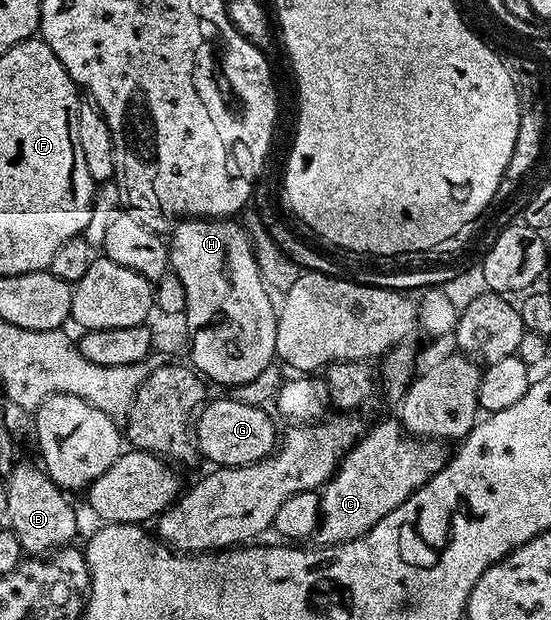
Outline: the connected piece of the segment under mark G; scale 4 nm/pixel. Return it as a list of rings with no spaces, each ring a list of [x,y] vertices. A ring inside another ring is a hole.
[[[212,400],[203,405],[194,424],[197,453],[216,468],[237,468],[266,458],[278,447],[276,424],[264,408],[244,400]]]

